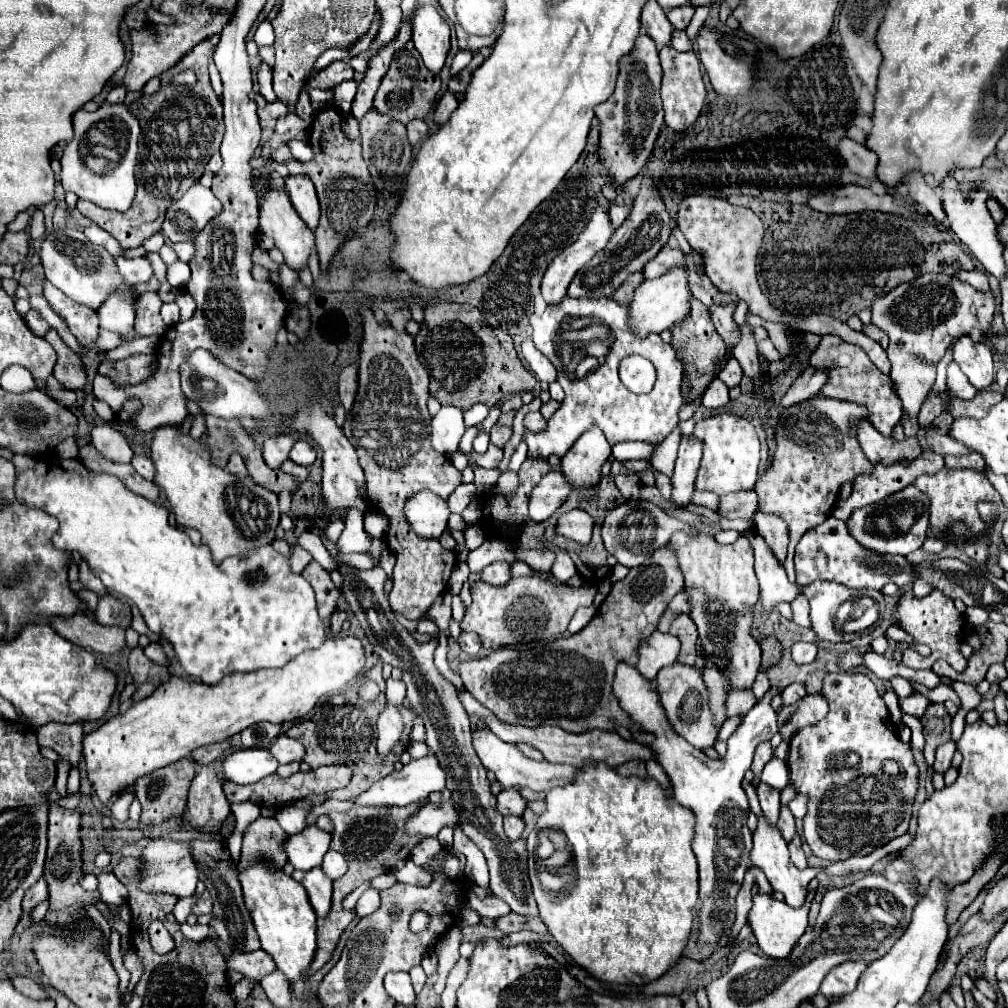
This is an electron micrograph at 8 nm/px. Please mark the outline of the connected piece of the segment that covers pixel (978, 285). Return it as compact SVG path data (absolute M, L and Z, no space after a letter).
M962 270L962 272L958 272L956 274L962 282L968 282L968 284L972 284L976 290L989 290L989 282L986 280L986 274L982 272L982 270L970 270L970 272L966 272L966 270Z

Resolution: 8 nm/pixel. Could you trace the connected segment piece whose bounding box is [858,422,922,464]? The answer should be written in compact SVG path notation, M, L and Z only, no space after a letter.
M870 422L860 424L858 440L872 464L900 464L902 460L916 460L922 448L916 444L916 438L906 438L902 442L882 436Z

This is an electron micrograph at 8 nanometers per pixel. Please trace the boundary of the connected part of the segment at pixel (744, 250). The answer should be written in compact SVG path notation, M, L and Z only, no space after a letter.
M691 194L685 196L679 205L677 224L680 226L681 232L684 232L686 240L690 242L690 246L704 254L706 274L714 282L714 286L720 288L722 292L730 292L736 298L746 300L752 314L758 314L760 318L772 320L772 322L786 322L790 326L796 326L800 330L820 334L820 336L836 334L842 340L860 346L864 352L868 352L870 360L884 374L890 374L890 360L886 356L886 350L880 344L872 342L864 332L854 332L844 322L824 316L824 314L810 314L810 316L792 314L788 310L778 310L768 302L768 298L762 294L762 290L756 284L756 258L758 258L758 248L762 246L764 226L762 226L762 220L750 208L734 206L725 198L708 194Z

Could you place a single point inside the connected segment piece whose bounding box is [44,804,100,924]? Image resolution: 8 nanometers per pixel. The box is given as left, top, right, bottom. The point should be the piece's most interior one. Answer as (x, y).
(63, 869)

